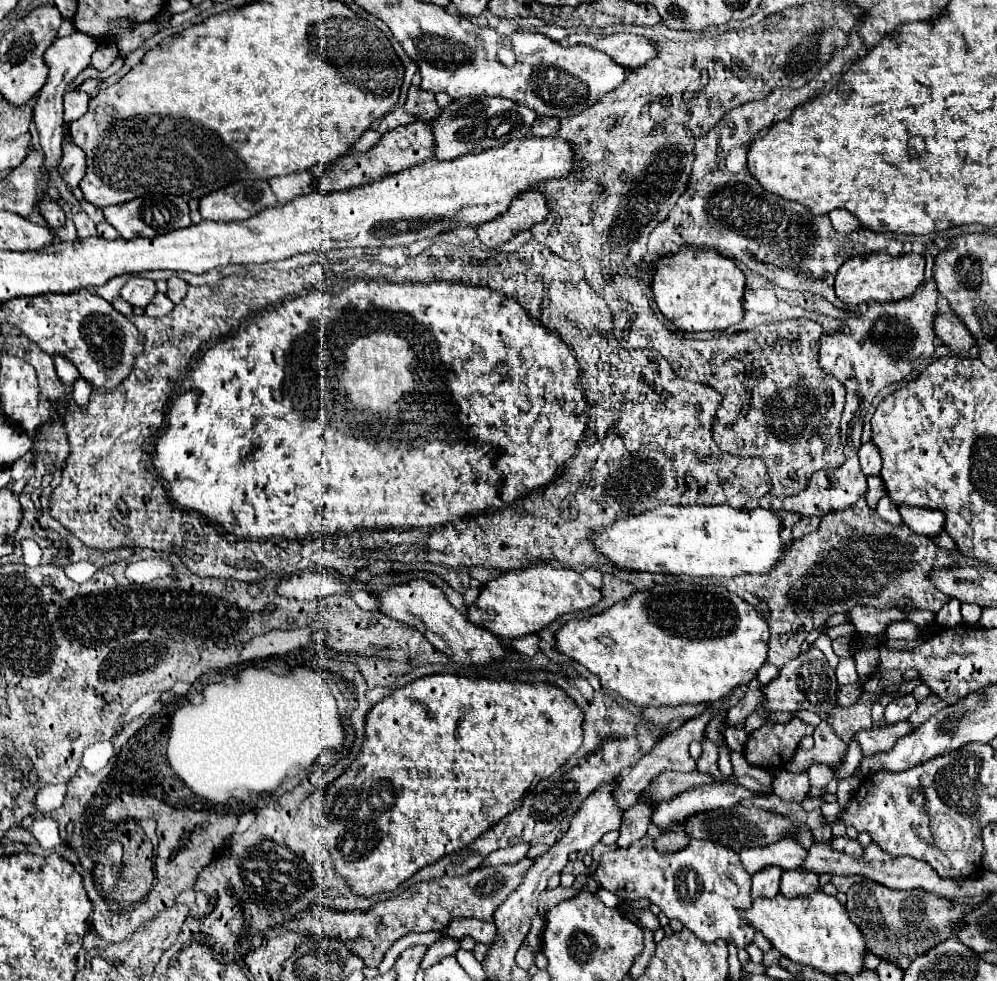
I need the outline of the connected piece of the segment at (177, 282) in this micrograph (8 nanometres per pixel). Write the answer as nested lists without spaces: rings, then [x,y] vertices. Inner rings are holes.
[[[171,277],[169,279],[169,289],[167,289],[167,297],[173,303],[179,303],[187,293],[187,283],[181,277]]]

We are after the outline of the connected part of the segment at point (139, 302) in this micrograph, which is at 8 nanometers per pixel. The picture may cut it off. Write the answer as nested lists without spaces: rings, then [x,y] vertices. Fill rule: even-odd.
[[[133,275],[121,289],[121,297],[135,307],[147,307],[155,293],[157,293],[155,281],[145,279],[145,277],[137,277],[137,275]]]

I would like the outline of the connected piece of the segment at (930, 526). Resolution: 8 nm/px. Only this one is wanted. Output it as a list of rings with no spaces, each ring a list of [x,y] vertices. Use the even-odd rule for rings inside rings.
[[[899,503],[897,509],[899,509],[903,523],[919,535],[933,537],[943,531],[943,513],[939,513],[939,511],[911,507],[911,505],[903,505],[903,503]]]

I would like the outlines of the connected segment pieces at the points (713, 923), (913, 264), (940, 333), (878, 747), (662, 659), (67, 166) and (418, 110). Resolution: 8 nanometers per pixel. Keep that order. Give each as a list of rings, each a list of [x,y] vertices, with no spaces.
[[[643,837],[629,849],[613,849],[603,853],[595,873],[603,889],[625,901],[649,899],[669,919],[679,919],[707,943],[725,939],[733,941],[741,949],[753,941],[755,929],[747,919],[719,917],[719,907],[751,907],[751,875],[743,869],[739,855],[733,849],[713,843],[711,839],[691,839],[685,849],[663,855],[655,851],[651,837]]]
[[[883,251],[857,255],[839,267],[835,277],[835,291],[837,297],[847,305],[859,305],[871,301],[873,303],[901,301],[905,297],[911,297],[915,289],[923,283],[923,269],[925,269],[925,259],[919,253],[903,253],[897,257],[891,257],[889,253]]]
[[[941,315],[935,319],[935,333],[953,351],[967,351],[977,343],[957,315]]]
[[[901,721],[895,725],[863,729],[853,739],[859,741],[859,745],[863,747],[863,755],[867,755],[867,753],[879,753],[883,749],[891,749],[891,745],[895,745],[899,737],[909,735],[909,733],[913,733],[913,725],[909,721]]]
[[[673,583],[673,585],[655,585],[653,589],[635,591],[629,599],[623,599],[615,603],[611,609],[607,609],[601,615],[593,615],[587,619],[571,619],[567,625],[563,625],[557,631],[557,649],[585,665],[591,673],[595,673],[601,679],[601,685],[607,691],[615,691],[621,697],[629,699],[631,703],[639,707],[659,707],[659,705],[683,705],[683,703],[715,703],[731,695],[739,685],[747,685],[751,679],[757,677],[757,671],[767,661],[767,643],[769,643],[769,625],[767,621],[757,613],[753,605],[743,601],[739,595],[727,591],[723,585],[695,585],[695,583]]]
[[[63,141],[63,165],[59,165],[59,173],[65,177],[69,187],[77,187],[85,171],[87,167],[85,167],[83,149],[71,141]]]
[[[411,87],[407,101],[405,101],[407,113],[415,115],[419,121],[435,121],[435,117],[441,113],[441,107],[435,101],[435,93],[423,91],[419,87]]]

